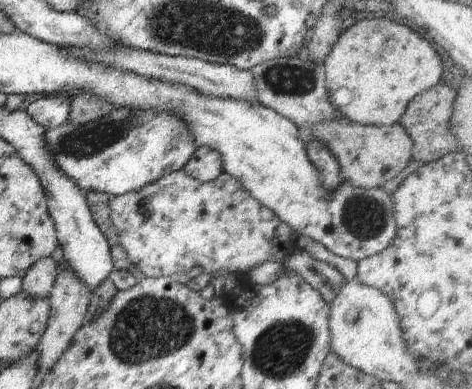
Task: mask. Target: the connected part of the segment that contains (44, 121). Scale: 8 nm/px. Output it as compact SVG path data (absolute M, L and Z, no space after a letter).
M52 95L50 97L40 97L40 99L30 103L26 111L45 130L60 127L66 124L69 118L71 106L71 95Z

